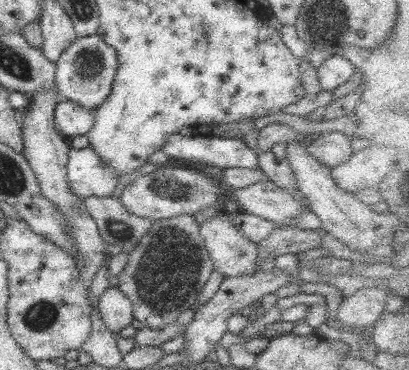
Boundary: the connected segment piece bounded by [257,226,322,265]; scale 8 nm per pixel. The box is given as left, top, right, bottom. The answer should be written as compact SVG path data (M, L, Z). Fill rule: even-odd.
M288 226L275 228L266 239L260 241L259 258L260 265L271 259L272 261L282 254L297 254L312 248L320 247L319 230L302 230Z

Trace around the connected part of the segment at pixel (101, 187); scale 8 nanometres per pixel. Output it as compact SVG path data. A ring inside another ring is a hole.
M90 146L82 149L70 148L66 177L70 191L82 200L92 195L110 197L120 184L120 177Z

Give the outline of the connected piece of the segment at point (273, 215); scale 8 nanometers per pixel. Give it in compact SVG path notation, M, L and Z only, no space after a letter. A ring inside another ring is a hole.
M270 180L260 181L243 189L227 189L226 196L235 200L242 212L248 212L273 223L288 223L305 212L305 206L288 191Z

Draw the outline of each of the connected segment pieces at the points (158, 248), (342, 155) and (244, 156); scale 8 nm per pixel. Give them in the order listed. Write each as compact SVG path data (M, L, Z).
M192 215L155 221L150 231L152 242L144 242L128 252L128 264L117 277L117 287L128 297L132 316L145 326L161 328L172 324L195 304L214 270L205 240L200 236L199 223Z
M342 132L320 134L319 138L307 148L307 152L331 169L346 162L353 154L351 139L352 137Z
M212 130L197 131L191 137L171 135L160 150L172 158L221 169L259 168L255 148L249 147L244 141L223 138Z

